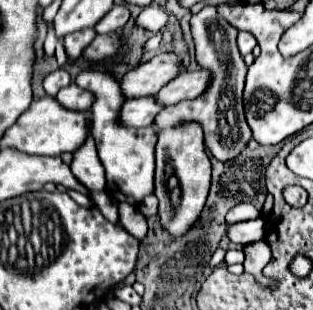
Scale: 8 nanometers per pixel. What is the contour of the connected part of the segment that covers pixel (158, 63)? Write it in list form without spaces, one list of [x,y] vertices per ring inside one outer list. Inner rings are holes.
[[[173,51],[159,53],[151,61],[145,61],[137,69],[131,69],[123,77],[121,89],[125,91],[127,99],[137,95],[157,95],[163,85],[179,75],[179,69],[181,61]]]

